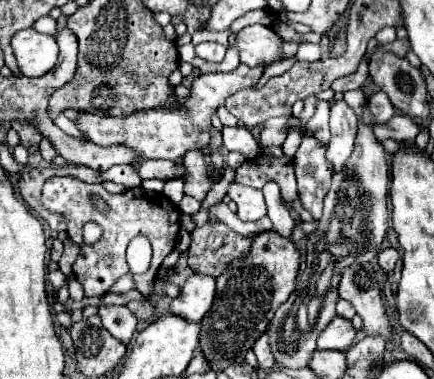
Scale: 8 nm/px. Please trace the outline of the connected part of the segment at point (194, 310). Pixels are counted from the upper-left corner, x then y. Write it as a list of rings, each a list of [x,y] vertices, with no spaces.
[[[191,275],[185,285],[183,293],[171,301],[171,315],[179,315],[191,323],[199,323],[203,315],[211,309],[215,297],[215,281],[207,275]]]

